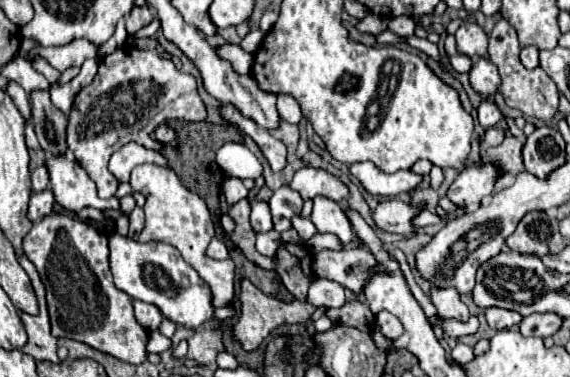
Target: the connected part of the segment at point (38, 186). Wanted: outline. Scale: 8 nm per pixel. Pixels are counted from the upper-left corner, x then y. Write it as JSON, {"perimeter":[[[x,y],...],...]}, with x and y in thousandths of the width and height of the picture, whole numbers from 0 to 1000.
{"perimeter":[[[68,440],[54,456],[54,504],[58,509],[75,509],[86,493],[86,462],[79,440]]]}

